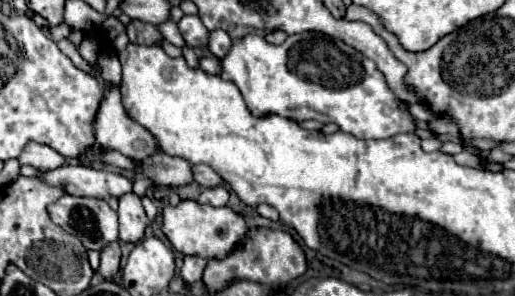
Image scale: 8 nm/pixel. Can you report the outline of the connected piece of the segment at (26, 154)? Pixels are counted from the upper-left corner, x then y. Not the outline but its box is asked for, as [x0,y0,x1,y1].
[19,142,65,172]

